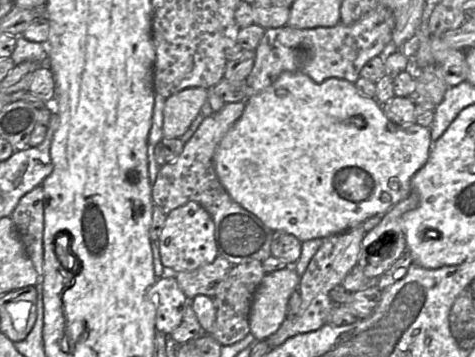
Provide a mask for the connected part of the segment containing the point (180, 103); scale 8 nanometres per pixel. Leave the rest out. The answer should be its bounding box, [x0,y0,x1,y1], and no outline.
[163,87,208,138]

